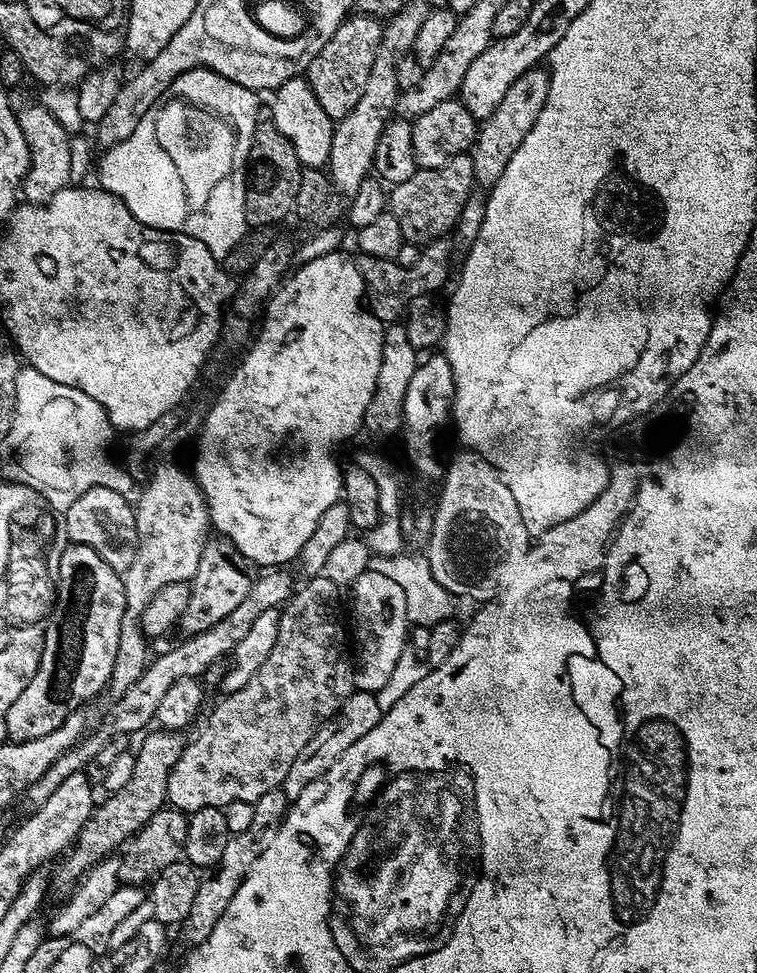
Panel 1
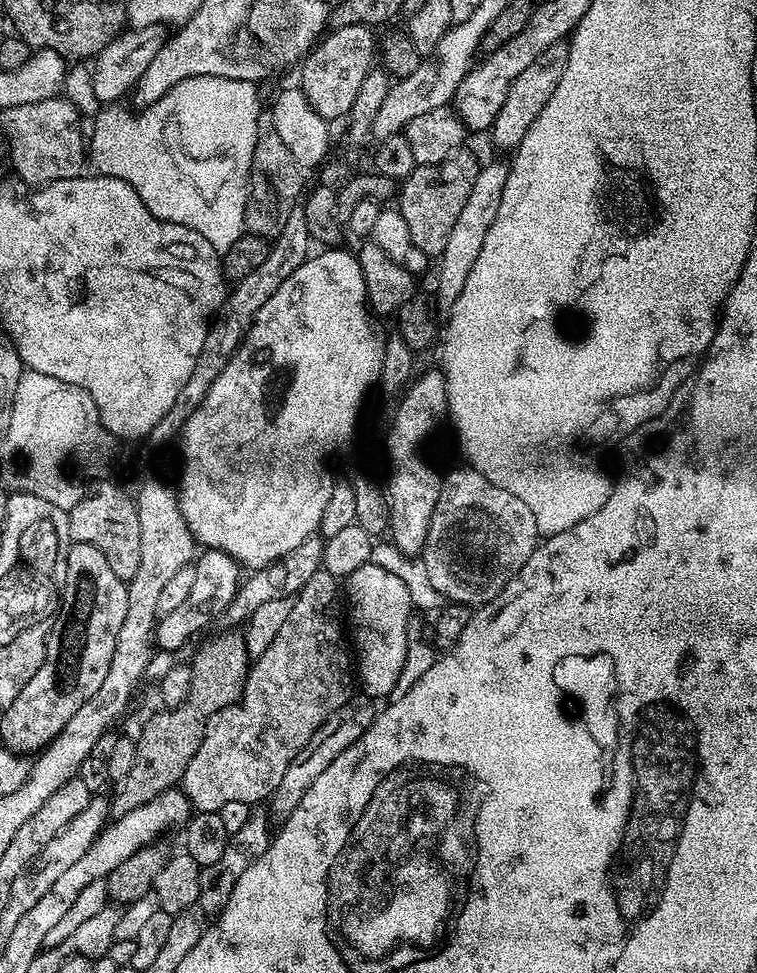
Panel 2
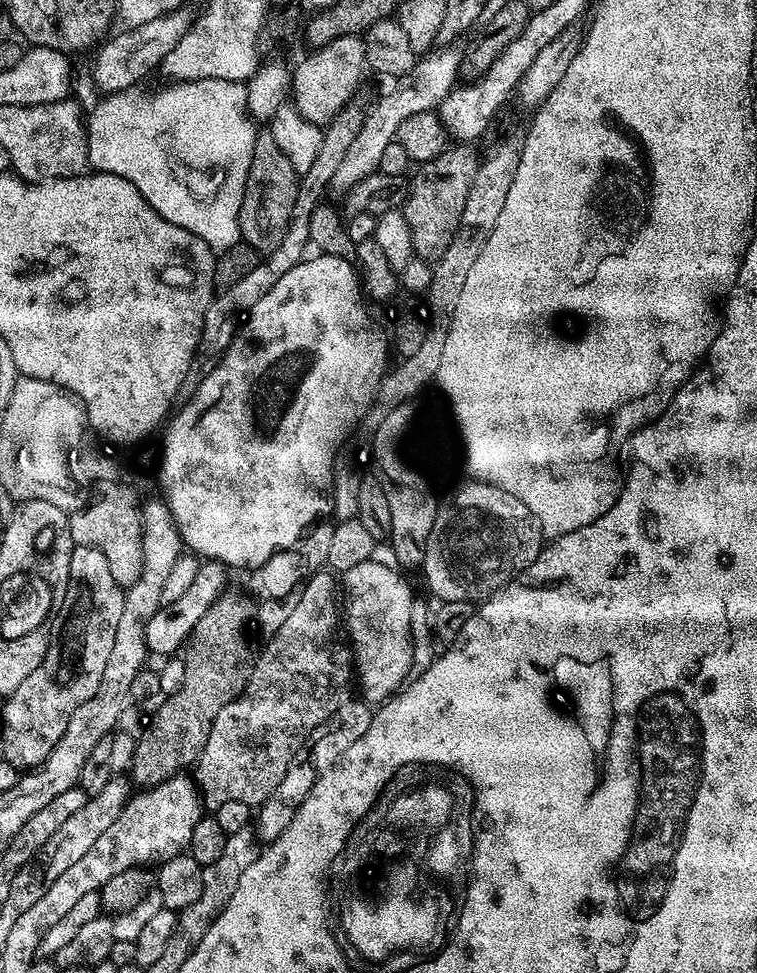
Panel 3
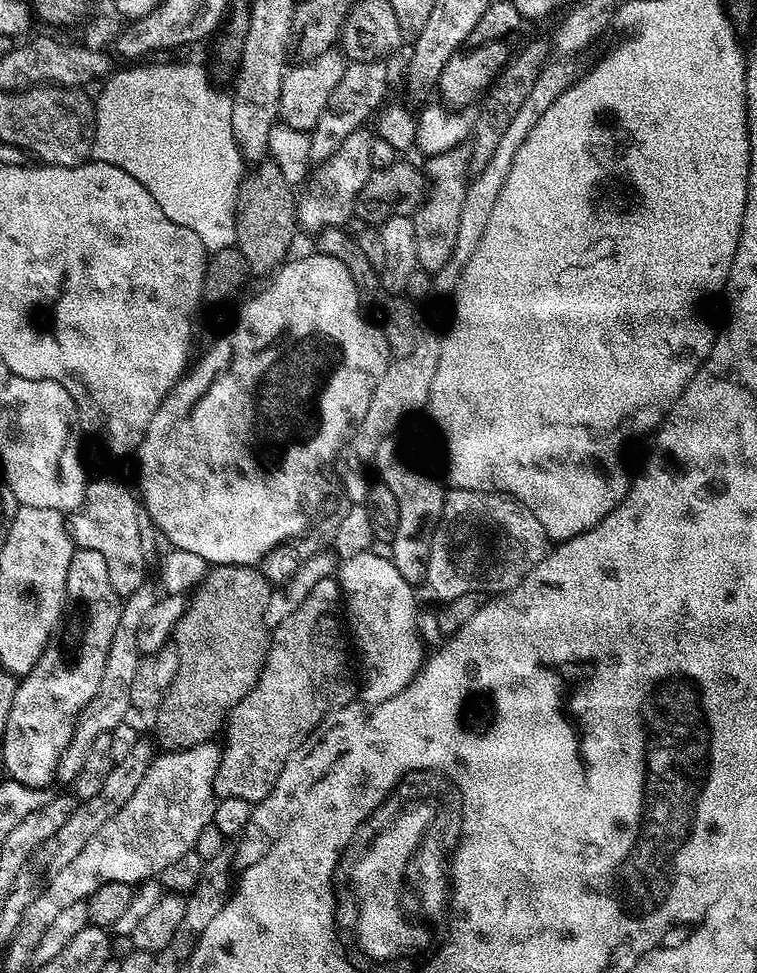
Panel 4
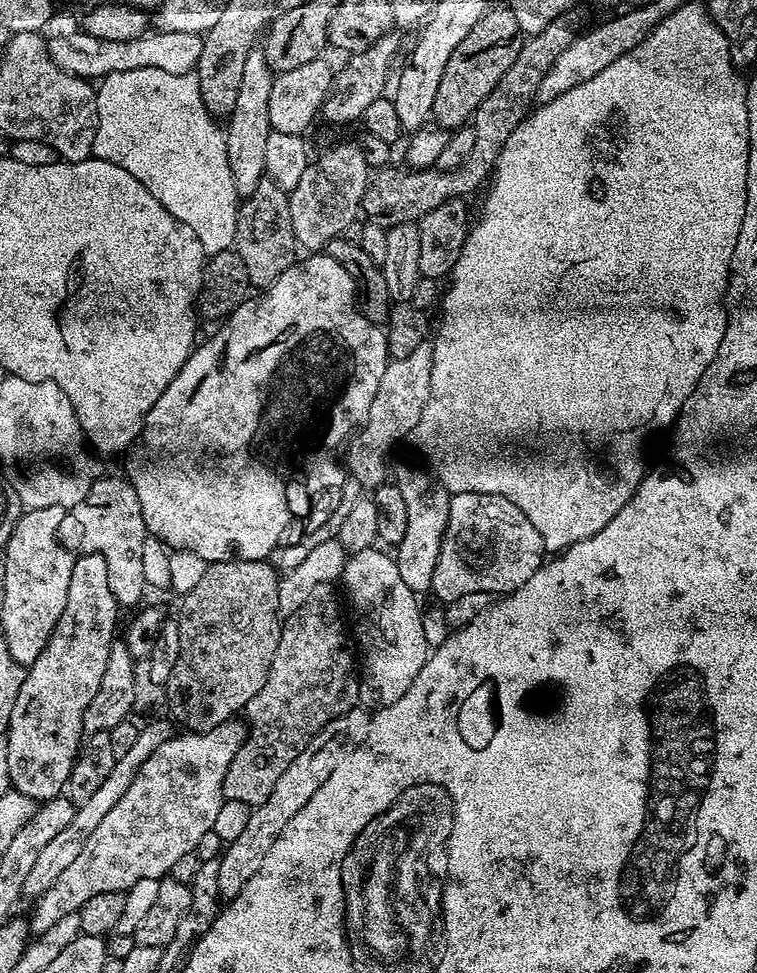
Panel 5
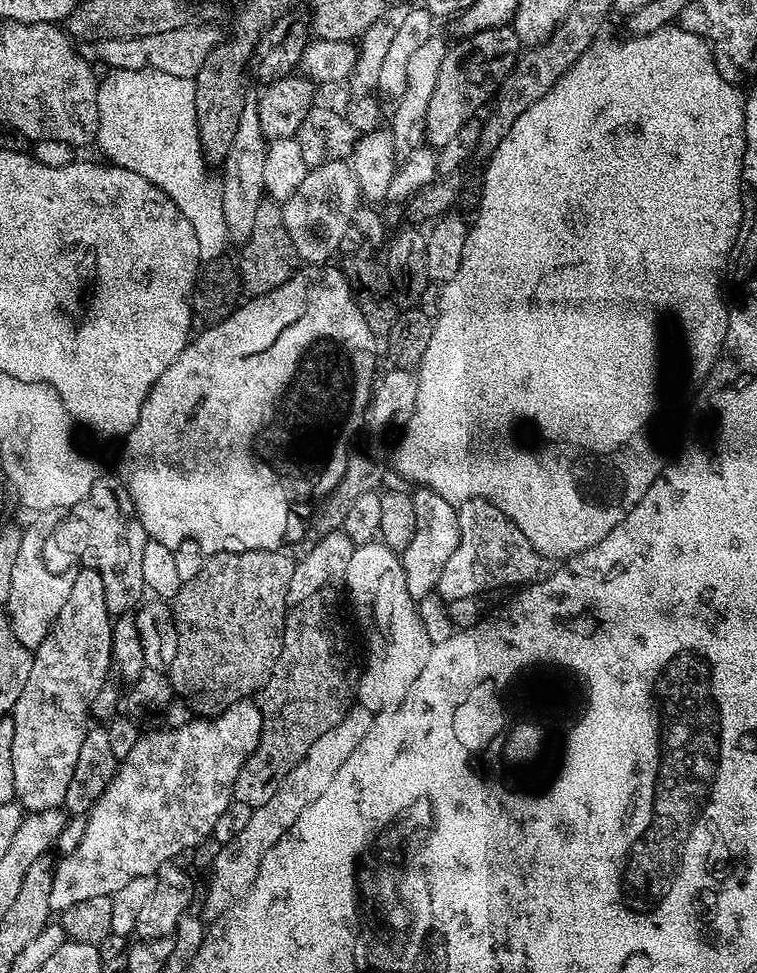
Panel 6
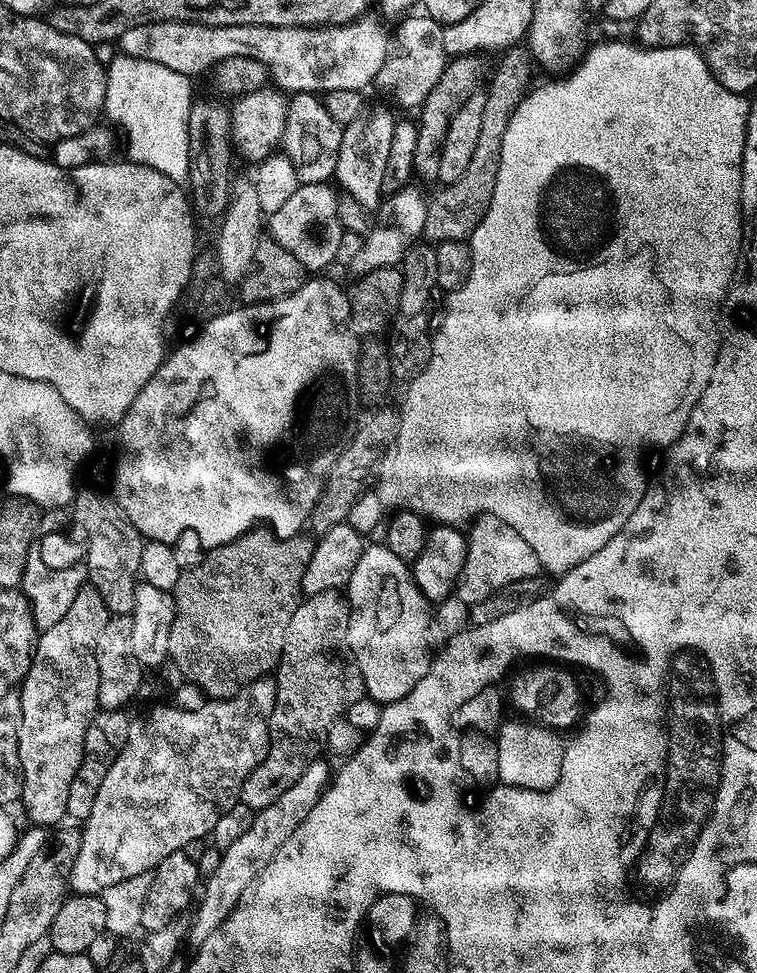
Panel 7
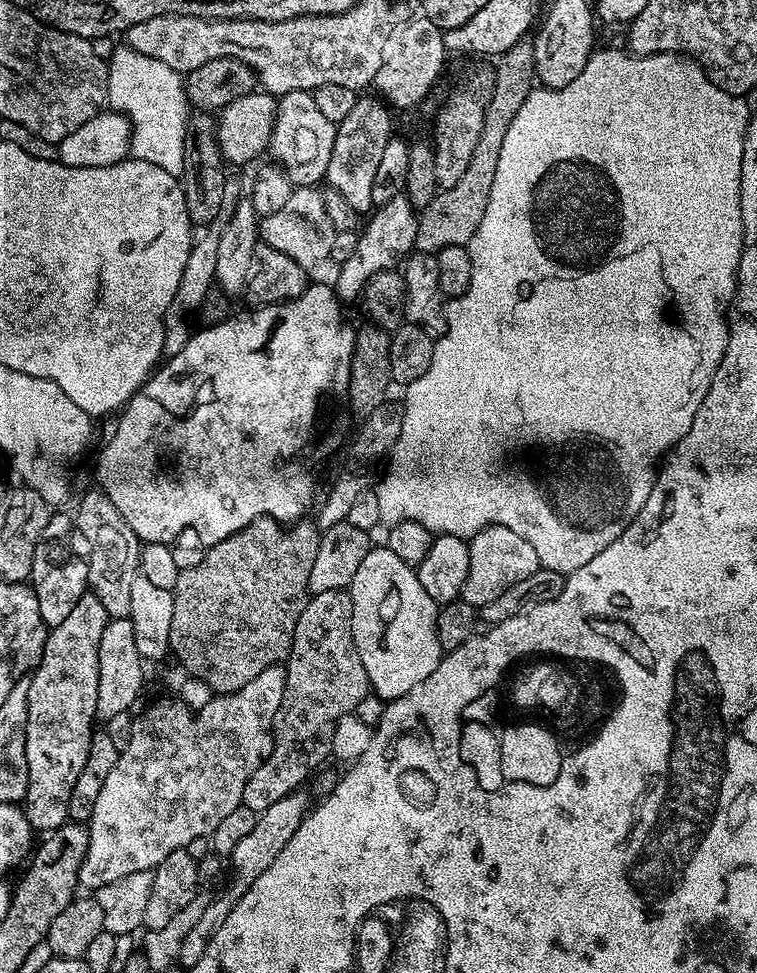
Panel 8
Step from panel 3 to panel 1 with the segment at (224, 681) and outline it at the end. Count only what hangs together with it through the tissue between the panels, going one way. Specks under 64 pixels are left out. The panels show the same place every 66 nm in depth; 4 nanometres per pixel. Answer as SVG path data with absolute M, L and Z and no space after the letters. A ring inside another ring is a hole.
M176 730L155 731L149 731L143 737L145 740L141 742L140 749L135 749L134 770L131 771L131 777L126 786L117 792L105 795L105 800L101 804L99 801L98 806L93 807L90 818L86 820L82 830L73 840L67 855L62 858L65 859L57 866L56 870L53 869L50 876L50 886L55 893L56 891L61 894L70 892L93 865L115 853L139 832L141 826L150 822L151 816L156 811L165 807L168 798L170 770L174 770L174 762L178 762L178 758L182 758L182 750L186 740L185 737L180 737L183 735Z

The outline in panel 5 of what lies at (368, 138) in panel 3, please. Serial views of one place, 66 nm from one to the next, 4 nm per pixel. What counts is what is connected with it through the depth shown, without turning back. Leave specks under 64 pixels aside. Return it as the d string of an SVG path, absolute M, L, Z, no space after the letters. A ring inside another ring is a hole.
M356 142L354 144L338 144L329 152L322 153L317 160L315 157L308 163L306 171L298 181L298 186L294 186L292 191L288 193L290 222L294 226L294 238L305 253L323 253L331 240L341 239L345 227L361 215L363 194L368 188L369 179L370 169L361 145Z

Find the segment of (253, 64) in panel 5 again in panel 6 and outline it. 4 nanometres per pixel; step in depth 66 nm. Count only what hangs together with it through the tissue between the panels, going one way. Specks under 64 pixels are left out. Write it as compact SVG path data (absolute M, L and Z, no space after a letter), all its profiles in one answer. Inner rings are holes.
M246 100L243 104L242 115L238 120L237 133L234 134L230 149L224 154L224 159L220 164L222 167L220 181L223 190L223 213L226 217L227 232L229 241L238 246L242 246L249 240L254 228L255 211L258 210L266 194L263 167L267 145L268 141L262 134L256 101Z

